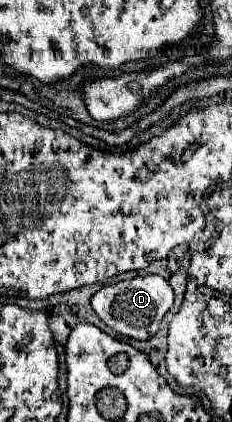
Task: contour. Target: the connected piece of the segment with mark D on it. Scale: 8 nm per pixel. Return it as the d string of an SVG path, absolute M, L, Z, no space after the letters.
M159 275L133 277L129 281L105 285L91 297L91 307L105 325L109 325L119 335L139 339L139 341L151 339L157 333L161 319L171 309L171 305L173 305L173 289Z

